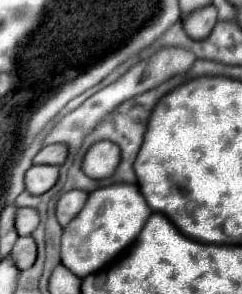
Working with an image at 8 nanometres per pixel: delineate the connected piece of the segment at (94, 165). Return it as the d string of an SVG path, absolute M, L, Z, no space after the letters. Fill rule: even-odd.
M101 140L95 142L87 154L83 156L83 164L81 170L95 180L107 178L115 172L115 168L119 166L119 158L121 158L121 150L117 144L109 142L109 140Z

